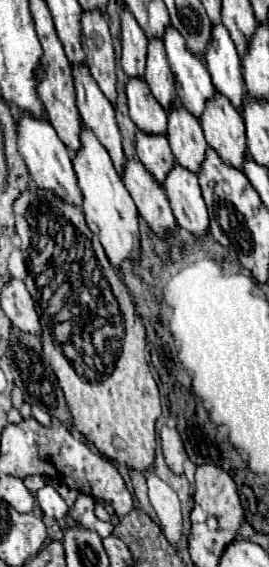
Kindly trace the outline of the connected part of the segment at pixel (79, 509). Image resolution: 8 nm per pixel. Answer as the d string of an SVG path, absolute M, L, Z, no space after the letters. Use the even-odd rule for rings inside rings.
M78 494L74 506L68 510L68 514L82 526L82 528L90 528L94 532L98 532L102 538L112 534L112 524L110 522L102 522L100 518L96 518L94 514L94 504L96 500L88 494Z

